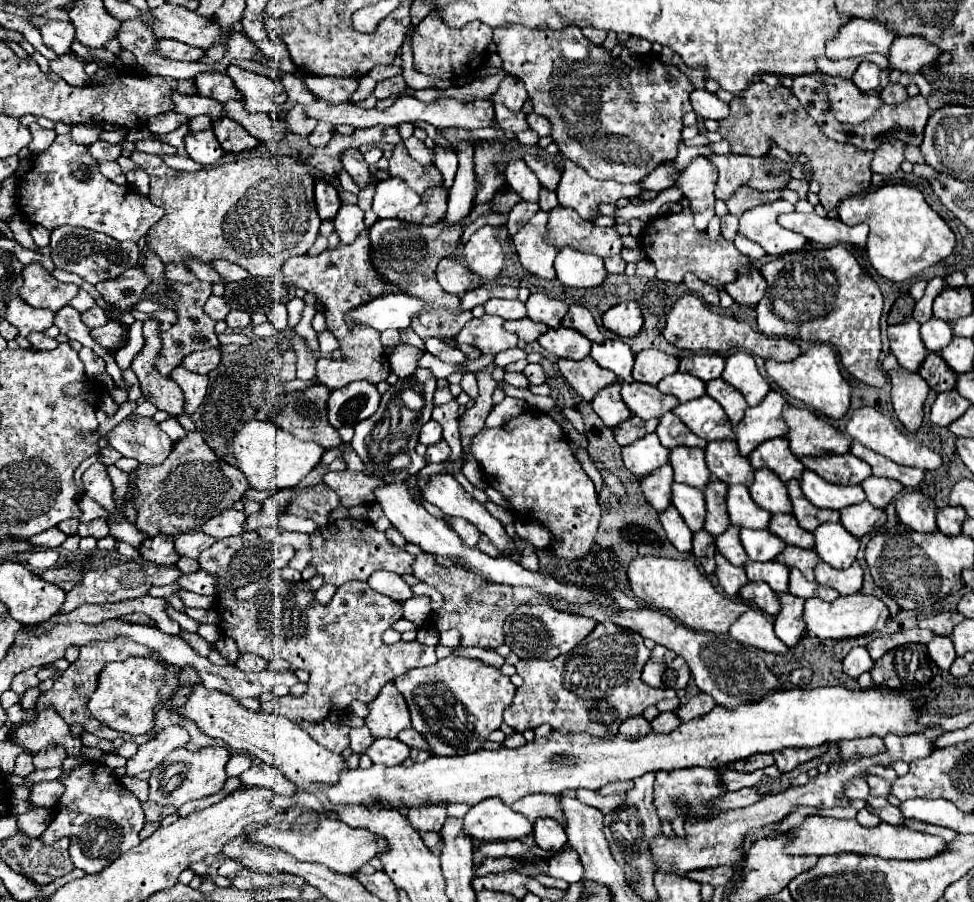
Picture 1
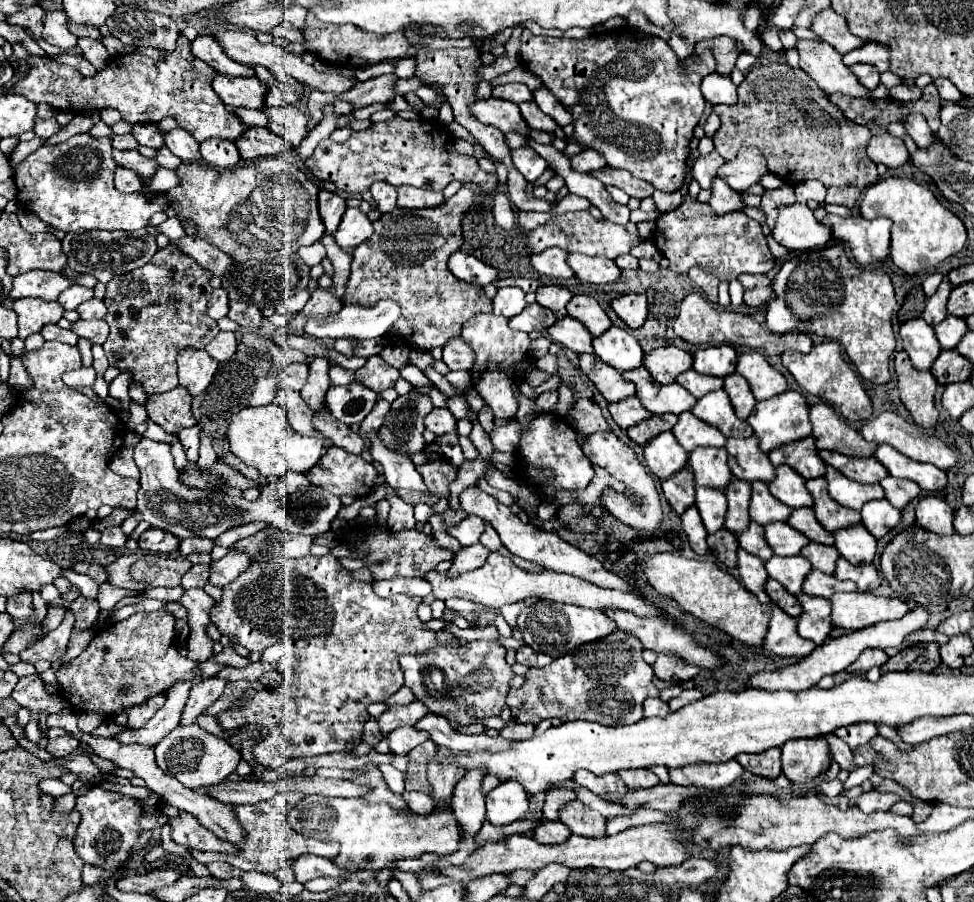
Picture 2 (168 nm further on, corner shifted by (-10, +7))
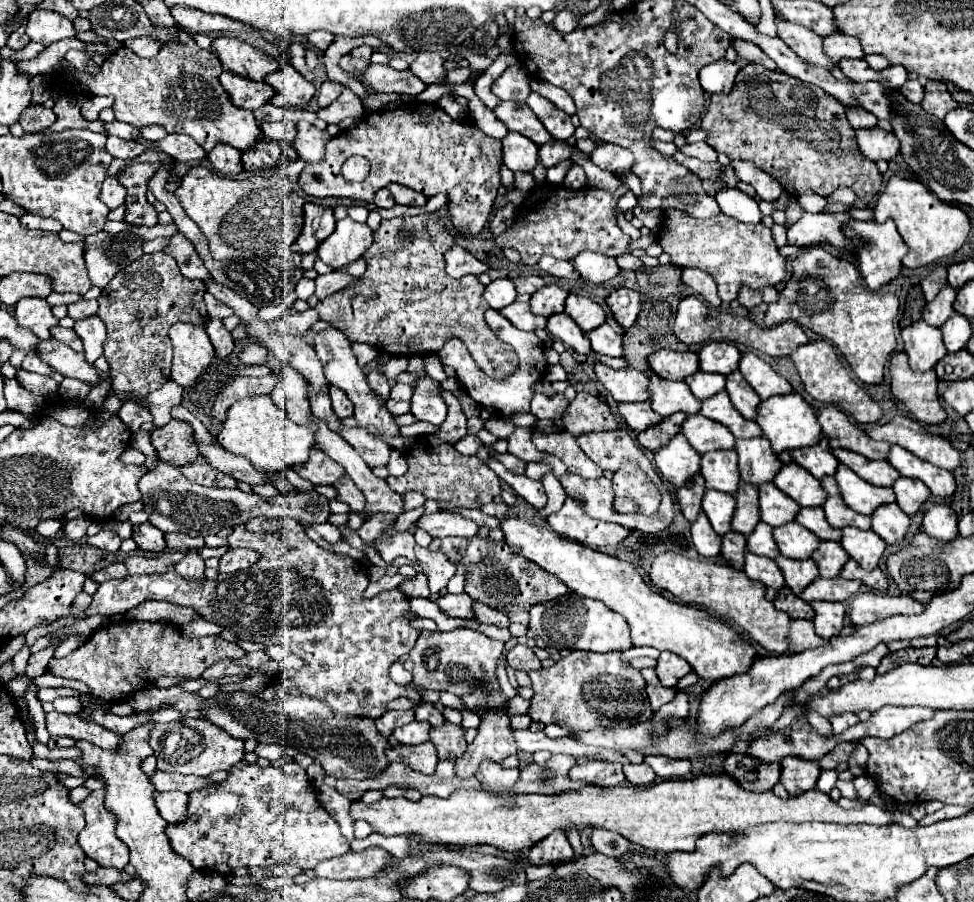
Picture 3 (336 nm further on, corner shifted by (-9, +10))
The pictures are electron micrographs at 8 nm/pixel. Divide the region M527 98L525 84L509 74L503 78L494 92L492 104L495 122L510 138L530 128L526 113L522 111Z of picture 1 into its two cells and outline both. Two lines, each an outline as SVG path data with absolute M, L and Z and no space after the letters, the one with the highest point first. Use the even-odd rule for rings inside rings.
M507 74L503 81L496 88L492 104L501 103L513 112L522 111L523 104L526 104L528 94L525 84L520 79Z
M501 103L493 104L495 122L508 137L516 137L530 127L527 123L526 113L523 111L513 112Z

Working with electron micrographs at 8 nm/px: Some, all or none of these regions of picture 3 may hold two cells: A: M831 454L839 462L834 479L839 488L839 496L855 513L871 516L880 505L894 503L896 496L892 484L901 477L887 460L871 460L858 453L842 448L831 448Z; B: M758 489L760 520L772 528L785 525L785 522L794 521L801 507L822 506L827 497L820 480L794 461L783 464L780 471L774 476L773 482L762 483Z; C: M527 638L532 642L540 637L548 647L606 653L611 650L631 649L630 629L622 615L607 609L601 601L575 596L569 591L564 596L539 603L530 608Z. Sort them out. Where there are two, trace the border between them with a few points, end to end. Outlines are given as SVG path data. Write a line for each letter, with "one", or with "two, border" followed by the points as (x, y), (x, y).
A: two, border (839, 464), (843, 464), (857, 476), (872, 484), (889, 486), (891, 488)
B: two, border (773, 482), (786, 494), (800, 507)
C: one

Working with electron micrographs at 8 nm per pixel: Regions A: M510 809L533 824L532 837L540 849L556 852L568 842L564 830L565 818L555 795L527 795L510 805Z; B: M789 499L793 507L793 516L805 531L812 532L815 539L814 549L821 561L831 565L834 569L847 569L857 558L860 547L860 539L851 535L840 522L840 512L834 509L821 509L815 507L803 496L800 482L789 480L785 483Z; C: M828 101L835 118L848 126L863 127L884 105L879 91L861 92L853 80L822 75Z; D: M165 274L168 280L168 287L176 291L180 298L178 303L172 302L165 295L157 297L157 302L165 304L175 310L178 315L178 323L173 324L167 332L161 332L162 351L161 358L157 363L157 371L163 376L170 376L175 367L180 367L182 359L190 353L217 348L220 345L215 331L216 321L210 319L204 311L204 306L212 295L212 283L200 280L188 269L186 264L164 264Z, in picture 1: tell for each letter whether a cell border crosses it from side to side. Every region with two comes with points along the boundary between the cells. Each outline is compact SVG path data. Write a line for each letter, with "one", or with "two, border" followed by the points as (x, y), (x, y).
A: two, border (533, 824), (540, 817), (549, 817), (554, 818), (563, 826)
B: two, border (839, 522), (823, 522), (811, 531)
C: one
D: one

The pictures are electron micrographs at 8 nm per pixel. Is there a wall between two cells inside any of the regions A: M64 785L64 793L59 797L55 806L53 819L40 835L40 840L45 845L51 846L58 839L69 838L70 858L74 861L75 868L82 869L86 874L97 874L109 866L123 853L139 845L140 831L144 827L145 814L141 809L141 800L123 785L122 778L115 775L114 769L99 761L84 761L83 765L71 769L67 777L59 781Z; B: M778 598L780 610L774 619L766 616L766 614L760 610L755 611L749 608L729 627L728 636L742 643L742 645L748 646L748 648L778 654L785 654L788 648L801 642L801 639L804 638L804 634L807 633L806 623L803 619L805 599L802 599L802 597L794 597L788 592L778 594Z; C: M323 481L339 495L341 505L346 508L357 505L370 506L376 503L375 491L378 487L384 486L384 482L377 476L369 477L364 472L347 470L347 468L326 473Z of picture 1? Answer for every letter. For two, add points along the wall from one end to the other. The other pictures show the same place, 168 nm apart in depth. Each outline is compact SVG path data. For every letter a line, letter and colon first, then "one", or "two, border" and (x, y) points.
A: one
B: two, border (773, 619), (774, 633), (788, 647)
C: one

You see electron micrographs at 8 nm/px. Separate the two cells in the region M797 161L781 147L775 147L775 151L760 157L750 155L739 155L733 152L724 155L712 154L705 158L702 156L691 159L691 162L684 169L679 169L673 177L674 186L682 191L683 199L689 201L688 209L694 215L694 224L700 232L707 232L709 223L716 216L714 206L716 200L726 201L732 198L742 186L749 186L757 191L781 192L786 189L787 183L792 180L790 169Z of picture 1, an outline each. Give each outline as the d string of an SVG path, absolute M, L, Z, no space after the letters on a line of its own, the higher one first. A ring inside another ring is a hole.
M775 147L775 151L769 151L769 154L760 157L750 155L739 155L733 152L724 155L712 154L708 157L709 161L718 169L718 180L715 188L716 200L726 201L732 198L742 186L749 186L757 191L776 191L781 192L786 189L787 183L792 180L790 169L797 162L788 152L781 147Z
M702 156L691 159L689 165L679 169L673 177L674 186L682 191L683 199L689 201L688 209L693 212L695 227L700 232L707 232L709 223L716 216L717 180L718 169Z

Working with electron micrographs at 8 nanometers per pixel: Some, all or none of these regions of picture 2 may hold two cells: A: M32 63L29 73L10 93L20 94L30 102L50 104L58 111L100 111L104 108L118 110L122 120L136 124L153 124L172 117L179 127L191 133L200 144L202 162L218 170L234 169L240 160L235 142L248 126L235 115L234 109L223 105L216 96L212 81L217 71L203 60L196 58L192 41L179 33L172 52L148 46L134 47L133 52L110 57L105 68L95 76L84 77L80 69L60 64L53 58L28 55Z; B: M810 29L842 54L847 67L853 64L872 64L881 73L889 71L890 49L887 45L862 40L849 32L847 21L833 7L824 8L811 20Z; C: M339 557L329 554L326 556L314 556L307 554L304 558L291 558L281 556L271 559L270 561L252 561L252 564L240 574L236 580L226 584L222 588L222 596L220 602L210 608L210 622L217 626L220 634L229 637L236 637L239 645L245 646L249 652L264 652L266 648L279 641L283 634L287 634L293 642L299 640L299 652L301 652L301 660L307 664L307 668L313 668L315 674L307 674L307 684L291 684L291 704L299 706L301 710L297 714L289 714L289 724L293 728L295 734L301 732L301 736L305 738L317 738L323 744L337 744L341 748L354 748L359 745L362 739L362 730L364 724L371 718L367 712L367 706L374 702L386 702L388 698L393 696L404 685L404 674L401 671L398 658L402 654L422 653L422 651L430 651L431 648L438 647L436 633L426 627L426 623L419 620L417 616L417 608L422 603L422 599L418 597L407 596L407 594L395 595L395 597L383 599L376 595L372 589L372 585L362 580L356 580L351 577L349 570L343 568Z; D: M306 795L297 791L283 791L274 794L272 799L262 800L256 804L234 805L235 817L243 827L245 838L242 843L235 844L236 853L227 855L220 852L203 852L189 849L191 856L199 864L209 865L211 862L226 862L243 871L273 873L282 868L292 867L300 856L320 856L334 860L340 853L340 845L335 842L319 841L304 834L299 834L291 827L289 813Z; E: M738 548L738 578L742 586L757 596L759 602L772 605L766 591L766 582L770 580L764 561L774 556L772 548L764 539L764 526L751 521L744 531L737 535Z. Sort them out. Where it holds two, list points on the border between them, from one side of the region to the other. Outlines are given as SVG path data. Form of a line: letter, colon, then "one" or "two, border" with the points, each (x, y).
A: two, border (234, 143), (228, 139), (211, 137), (205, 139), (200, 145)
B: two, border (866, 42), (853, 50), (846, 51), (842, 55)
C: one
D: one
E: two, border (740, 547), (752, 554), (763, 561)

